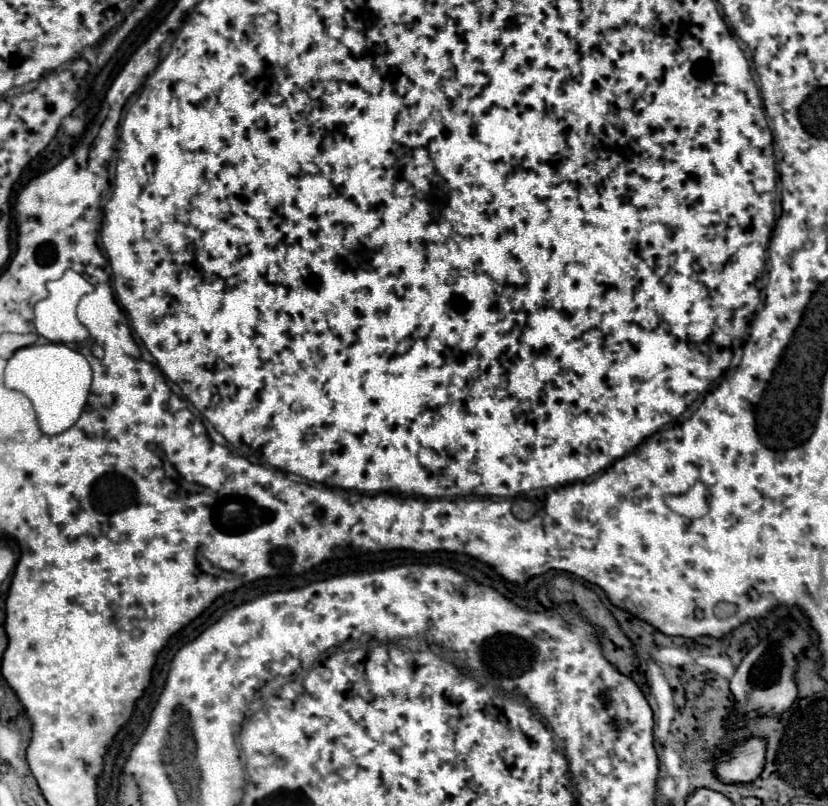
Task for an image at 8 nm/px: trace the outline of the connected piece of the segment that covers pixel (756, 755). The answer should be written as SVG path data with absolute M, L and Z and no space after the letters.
M751 738L717 758L717 776L723 782L751 782L761 776L765 764L765 740Z

